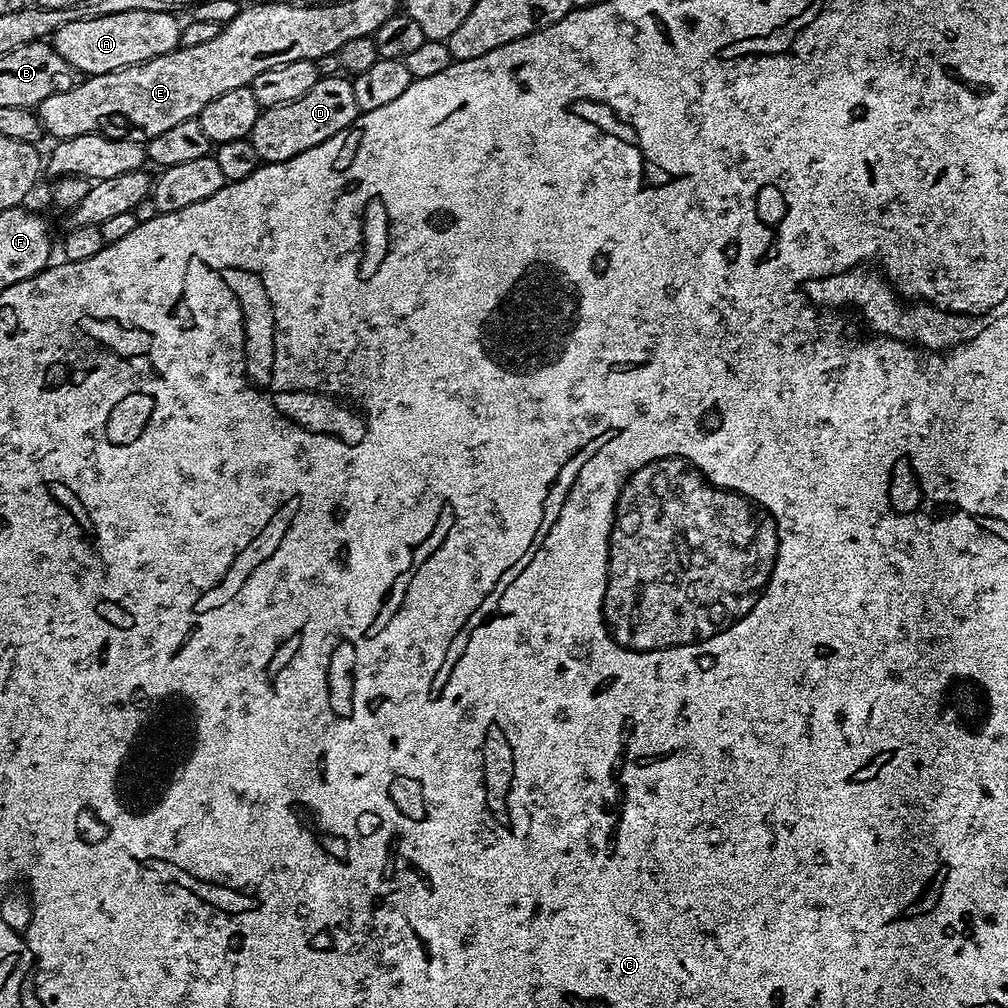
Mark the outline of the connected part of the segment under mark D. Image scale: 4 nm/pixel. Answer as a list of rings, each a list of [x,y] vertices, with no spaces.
[[[343,75],[321,76],[318,83],[302,94],[302,98],[263,109],[258,122],[254,122],[250,139],[263,163],[286,162],[302,154],[302,150],[310,150],[326,142],[326,138],[334,138],[334,134],[346,131],[356,123],[357,115],[351,79]]]

